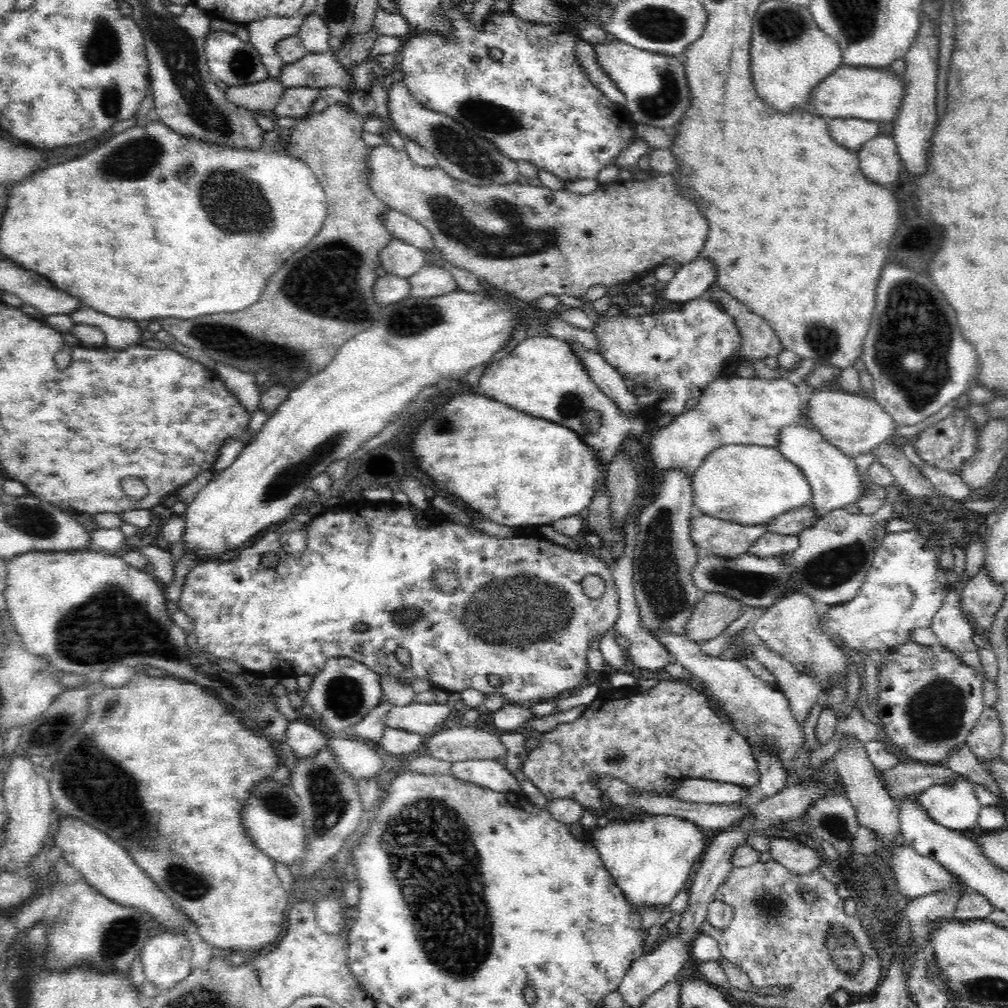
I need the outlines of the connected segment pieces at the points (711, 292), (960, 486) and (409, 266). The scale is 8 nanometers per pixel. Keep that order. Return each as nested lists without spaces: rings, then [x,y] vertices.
[[[712,285],[704,296],[719,302],[719,305],[733,316],[741,338],[741,360],[765,360],[768,356],[777,358],[780,350],[785,349],[779,336],[762,317],[754,314],[718,285]]]
[[[926,462],[919,472],[938,490],[938,492],[944,493],[944,495],[948,496],[953,501],[963,502],[970,498],[973,490],[970,489],[968,485],[964,484],[960,475],[938,469],[938,467],[928,465]]]
[[[392,238],[388,246],[379,251],[380,265],[387,273],[408,278],[427,264],[424,251],[403,240]]]

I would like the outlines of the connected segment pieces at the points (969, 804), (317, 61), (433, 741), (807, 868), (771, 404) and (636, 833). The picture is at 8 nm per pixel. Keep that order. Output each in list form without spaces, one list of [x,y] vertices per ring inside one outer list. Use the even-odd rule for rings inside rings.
[[[964,777],[931,786],[916,801],[932,821],[956,831],[974,828],[983,807],[974,794],[972,782]]]
[[[334,51],[306,53],[300,60],[283,66],[280,82],[286,87],[326,88],[339,86],[348,93],[356,92],[354,79]]]
[[[478,723],[444,728],[434,736],[422,735],[428,746],[428,756],[453,764],[470,760],[498,760],[506,757],[506,746],[500,735],[484,729]]]
[[[772,835],[768,851],[772,854],[774,861],[785,866],[790,872],[801,875],[818,870],[825,861],[824,858],[818,857],[814,849],[800,844],[795,839],[776,835]]]
[[[722,375],[709,382],[693,409],[686,409],[671,423],[646,436],[645,452],[649,459],[646,482],[642,481],[640,499],[654,500],[670,468],[683,470],[692,476],[706,457],[719,446],[726,445],[779,445],[781,428],[786,425],[807,424],[806,403],[800,400],[796,384],[786,378],[759,379]]]
[[[639,812],[611,818],[604,827],[598,827],[591,833],[593,843],[602,857],[604,866],[610,872],[610,876],[626,895],[626,901],[634,905],[634,909],[641,916],[640,910],[645,907],[663,910],[680,892],[690,874],[690,868],[694,866],[694,862],[700,858],[700,854],[706,848],[706,840],[704,840],[706,832],[696,823],[679,816],[648,815]]]

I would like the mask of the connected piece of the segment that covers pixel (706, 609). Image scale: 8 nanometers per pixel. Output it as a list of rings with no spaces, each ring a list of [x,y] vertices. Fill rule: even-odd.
[[[721,592],[705,593],[692,611],[685,637],[701,644],[720,636],[747,607]]]

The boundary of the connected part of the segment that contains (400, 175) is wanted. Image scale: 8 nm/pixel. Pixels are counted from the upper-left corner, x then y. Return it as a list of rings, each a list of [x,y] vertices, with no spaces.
[[[381,145],[371,148],[370,156],[368,156],[368,165],[370,165],[370,172],[368,172],[368,185],[370,191],[374,191],[374,195],[380,198],[382,202],[386,203],[390,208],[397,210],[411,216],[416,222],[423,224],[433,236],[436,248],[439,248],[441,257],[448,262],[452,262],[454,266],[468,270],[474,273],[483,283],[488,283],[502,292],[508,292],[522,301],[532,301],[544,296],[544,294],[551,294],[559,296],[561,294],[568,294],[576,298],[585,296],[586,291],[595,285],[604,285],[606,287],[606,294],[610,290],[614,290],[615,286],[623,286],[625,283],[632,283],[646,277],[647,272],[664,264],[666,258],[674,258],[681,266],[692,262],[699,257],[700,251],[704,246],[706,234],[708,234],[708,222],[706,218],[698,212],[698,208],[684,198],[682,194],[678,194],[676,184],[674,184],[674,177],[672,174],[665,176],[657,176],[651,172],[651,177],[641,181],[632,179],[631,181],[616,181],[608,185],[602,184],[598,190],[590,194],[576,194],[563,190],[551,190],[548,187],[542,186],[540,183],[531,182],[530,184],[500,184],[500,186],[476,186],[469,182],[456,180],[449,174],[446,174],[440,167],[426,168],[418,166],[413,163],[413,160],[407,155],[405,151],[396,150],[390,145]]]

